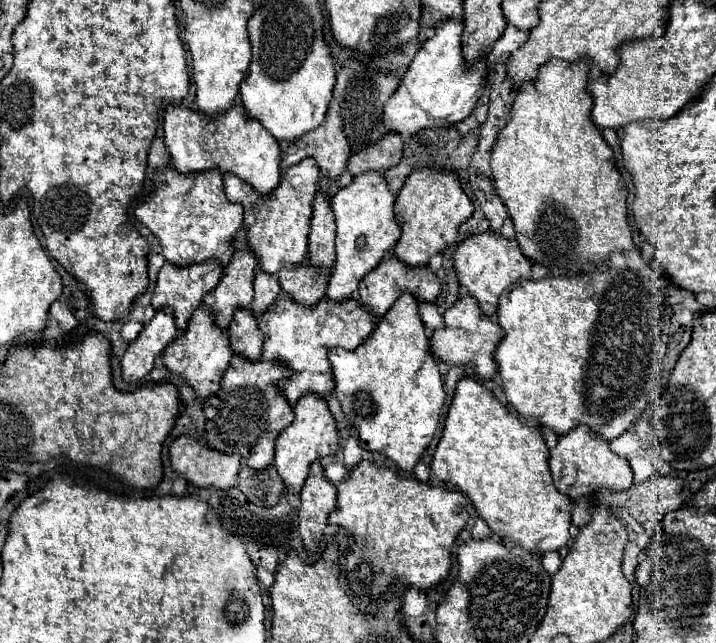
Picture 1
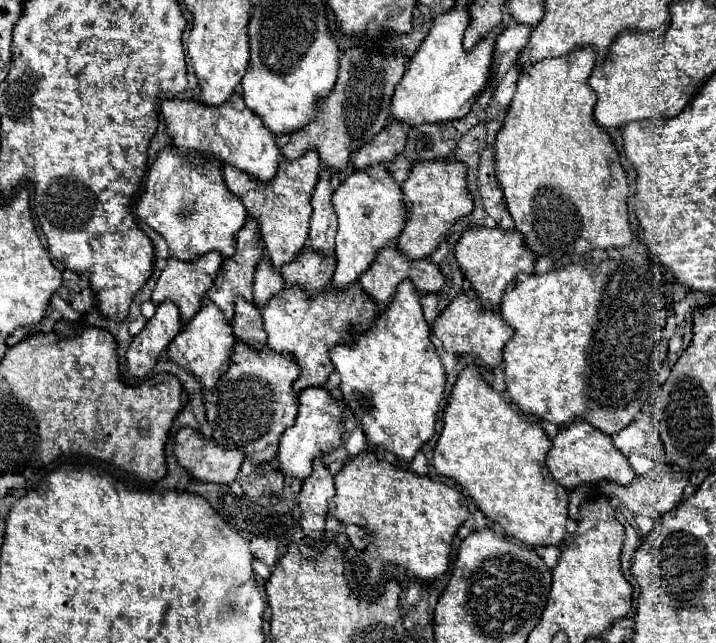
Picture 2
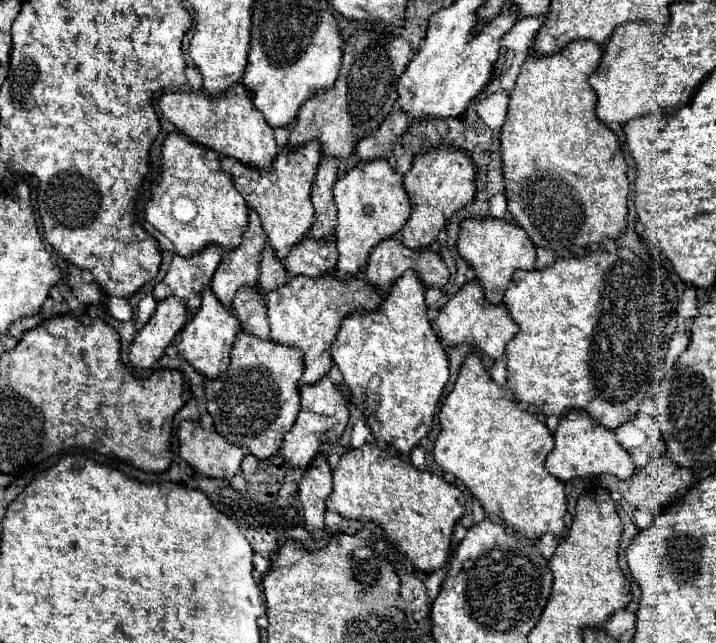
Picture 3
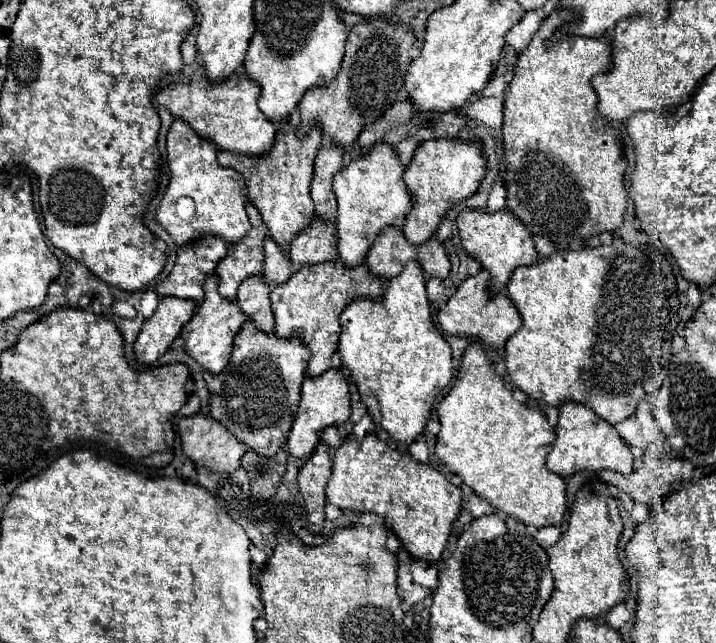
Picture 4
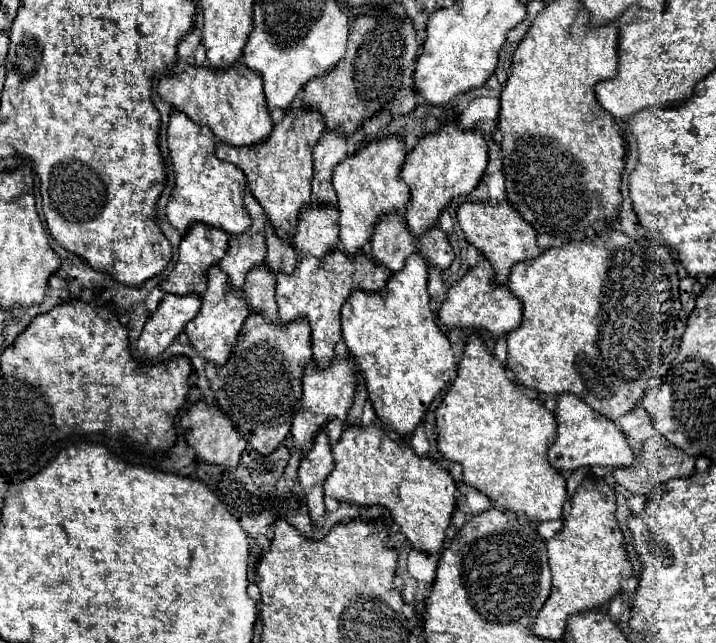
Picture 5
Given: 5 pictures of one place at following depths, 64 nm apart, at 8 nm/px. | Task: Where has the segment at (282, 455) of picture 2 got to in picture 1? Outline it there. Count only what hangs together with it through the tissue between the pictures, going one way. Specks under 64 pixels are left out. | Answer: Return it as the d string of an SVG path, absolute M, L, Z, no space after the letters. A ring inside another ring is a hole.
M304 394L302 400L294 406L294 422L284 428L284 432L276 440L276 456L274 464L278 468L278 474L282 476L284 484L288 490L300 492L304 480L308 478L310 464L314 460L324 458L326 454L334 454L338 450L338 430L336 430L336 420L328 410L328 404L324 398L318 394Z

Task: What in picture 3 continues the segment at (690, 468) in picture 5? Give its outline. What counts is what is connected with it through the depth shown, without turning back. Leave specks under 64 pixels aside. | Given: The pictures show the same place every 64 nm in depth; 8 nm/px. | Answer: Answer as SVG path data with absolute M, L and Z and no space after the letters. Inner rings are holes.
M660 454L660 456L650 456L650 462L642 468L636 470L634 476L630 476L628 480L618 480L612 474L602 474L600 476L600 486L606 490L620 490L622 498L632 504L632 508L646 508L648 512L656 514L660 508L666 508L668 504L672 504L678 496L684 494L684 490L688 488L692 480L692 472L690 468L680 468L678 464L674 464L668 456Z

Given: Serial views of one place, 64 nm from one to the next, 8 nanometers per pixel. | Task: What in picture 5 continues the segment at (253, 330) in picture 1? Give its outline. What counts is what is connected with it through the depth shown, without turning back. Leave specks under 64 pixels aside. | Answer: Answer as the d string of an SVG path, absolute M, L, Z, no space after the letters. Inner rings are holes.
M260 264L248 272L242 290L250 306L250 312L260 312L266 316L268 322L278 322L276 278L270 272L270 268L266 268L266 264Z

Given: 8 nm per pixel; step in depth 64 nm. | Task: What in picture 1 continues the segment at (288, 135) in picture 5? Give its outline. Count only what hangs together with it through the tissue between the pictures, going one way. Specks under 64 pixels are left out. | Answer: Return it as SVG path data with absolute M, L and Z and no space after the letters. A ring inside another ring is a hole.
M302 160L300 164L282 172L280 184L274 192L262 196L250 184L238 176L224 172L224 192L230 202L240 202L244 206L244 224L248 230L248 246L258 256L260 268L268 274L276 274L282 268L302 264L308 254L308 234L312 200L316 196L316 184L320 180L320 170L314 160Z

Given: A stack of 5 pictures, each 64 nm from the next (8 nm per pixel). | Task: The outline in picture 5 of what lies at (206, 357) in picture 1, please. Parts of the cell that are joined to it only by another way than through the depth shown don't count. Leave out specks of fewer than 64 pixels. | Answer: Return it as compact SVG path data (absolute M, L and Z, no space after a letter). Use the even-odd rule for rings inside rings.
M214 264L214 268L208 270L208 288L202 296L202 308L186 324L186 334L190 338L190 344L208 362L212 362L216 366L224 364L232 352L232 346L236 344L236 338L238 338L240 328L242 328L244 320L248 318L248 314L250 314L250 310L248 310L244 292L232 288L230 278Z

